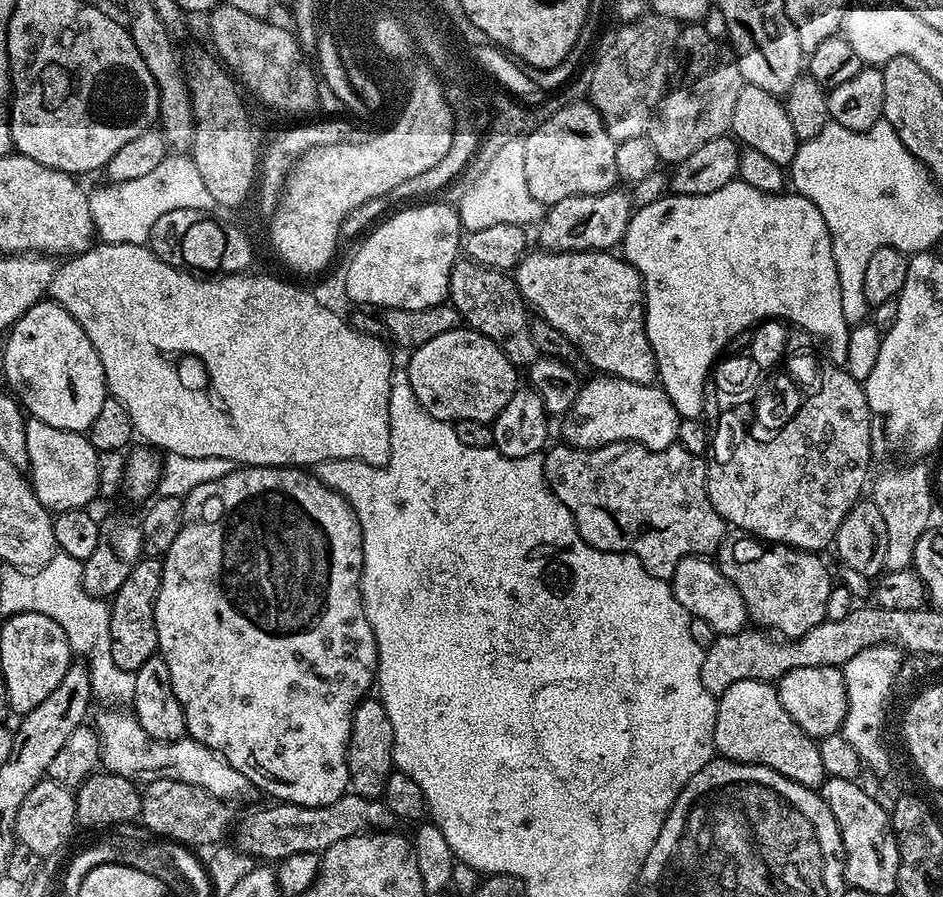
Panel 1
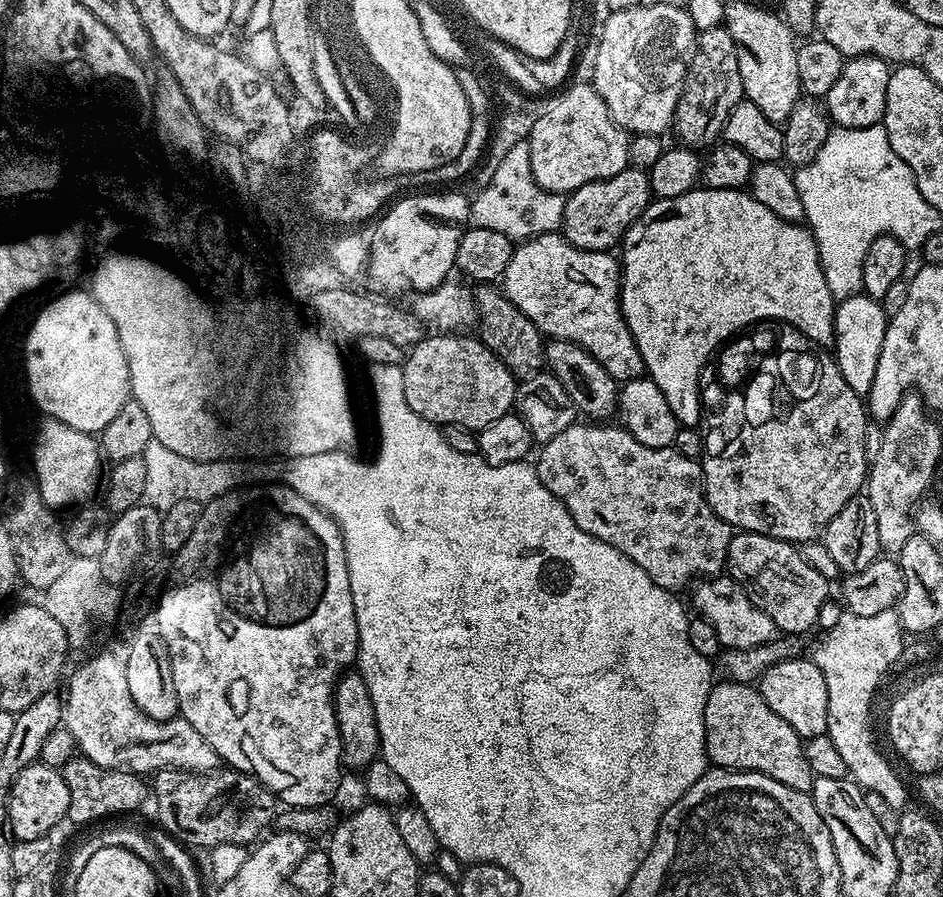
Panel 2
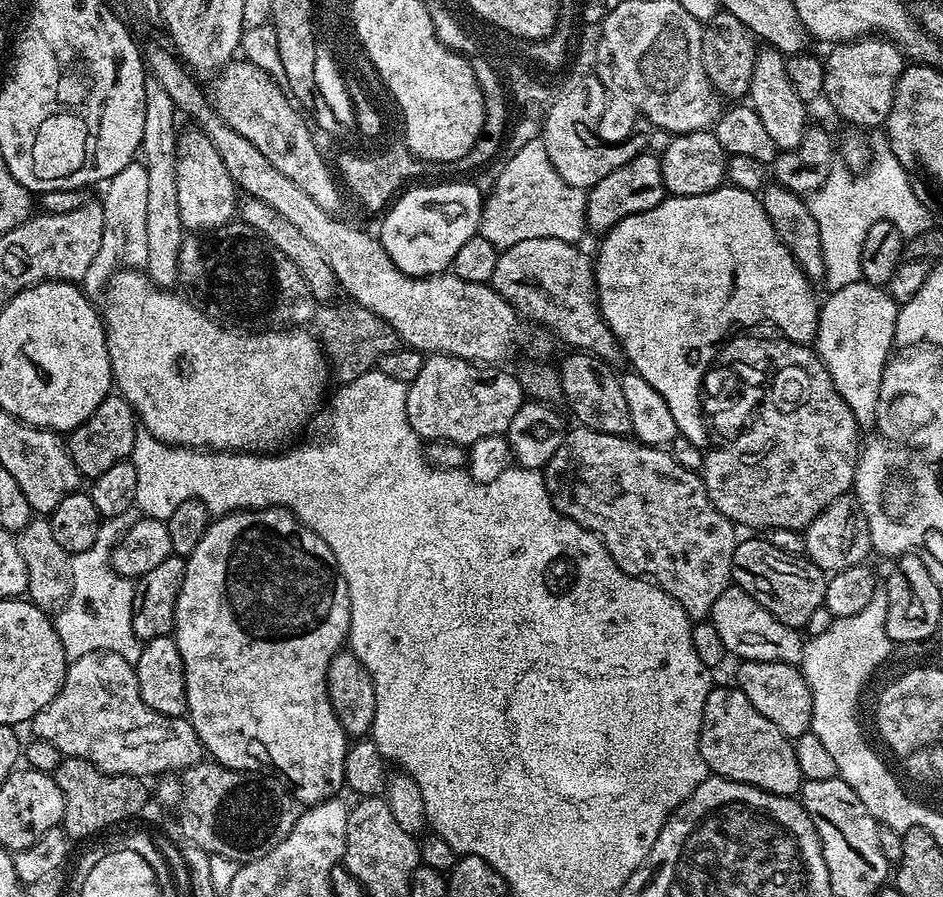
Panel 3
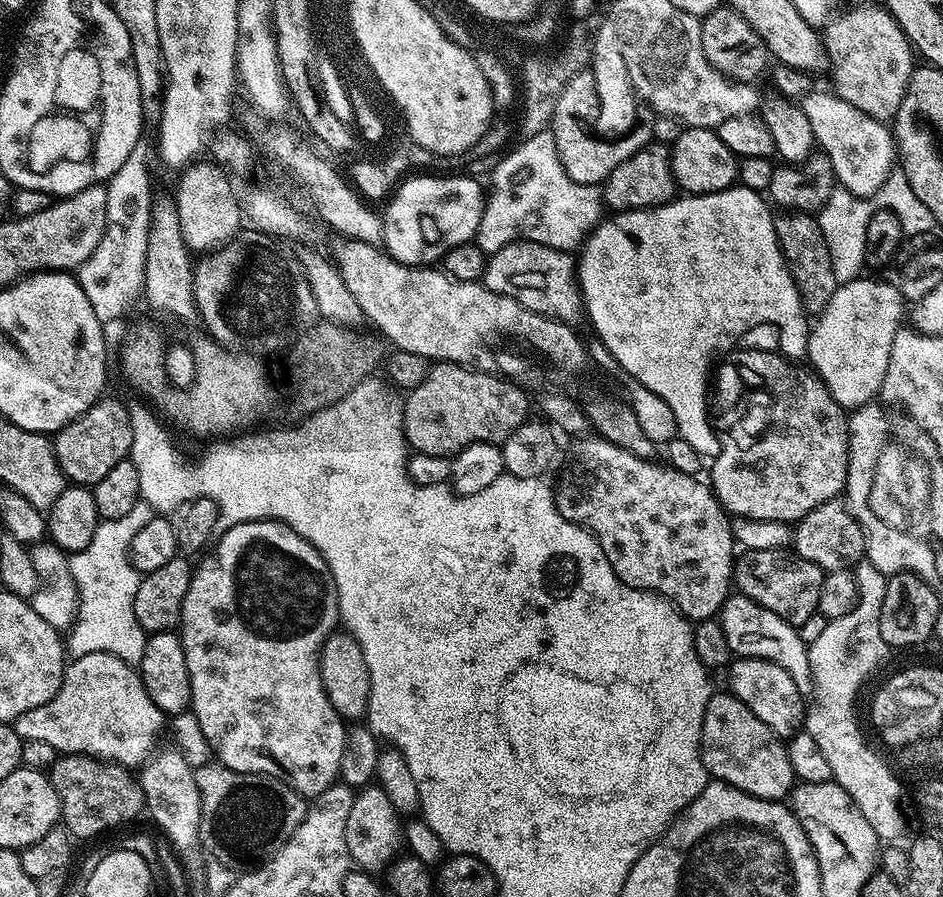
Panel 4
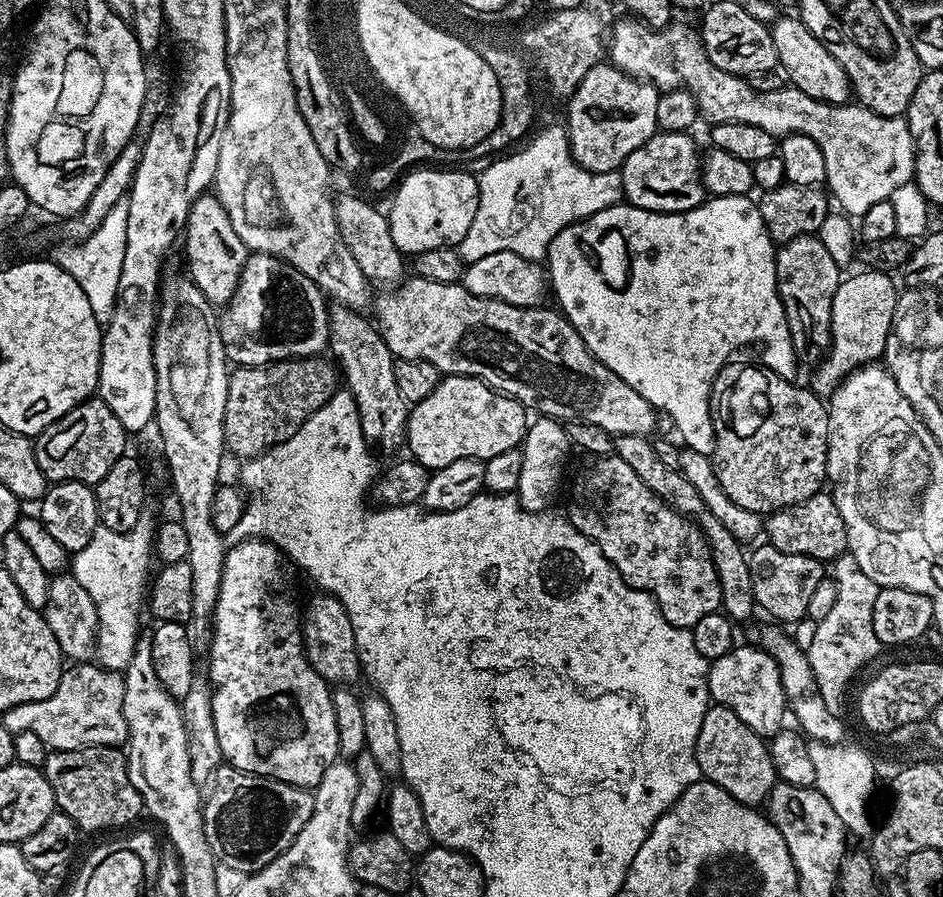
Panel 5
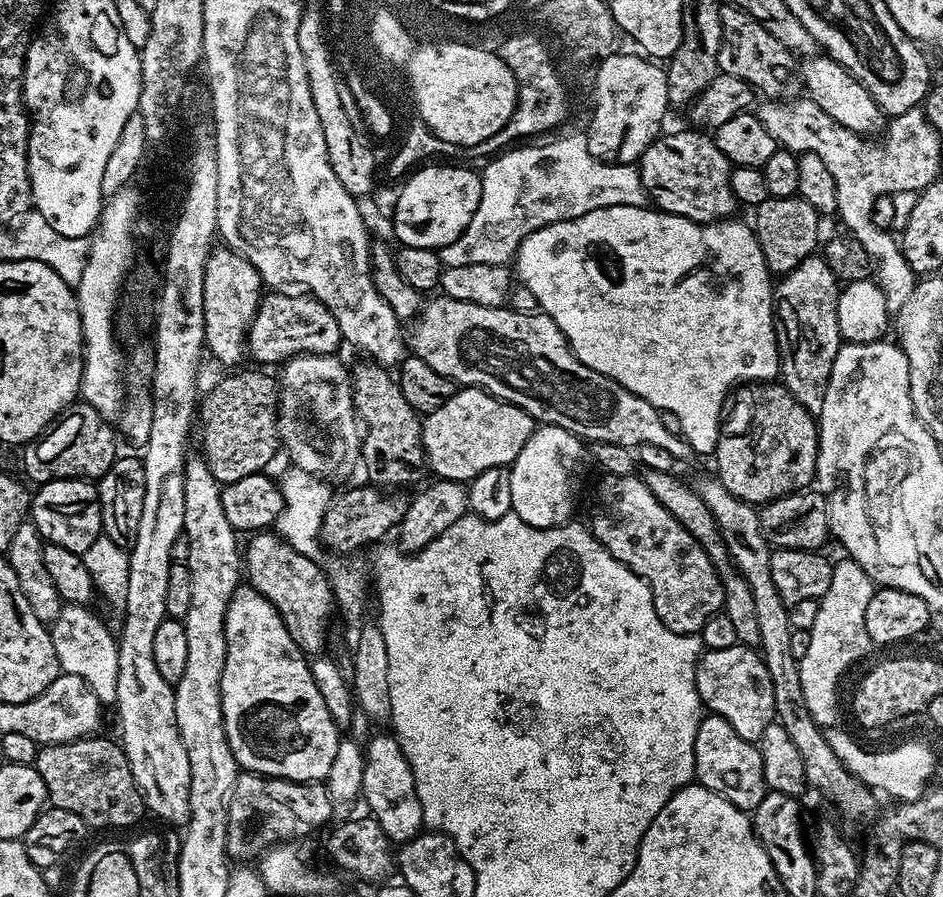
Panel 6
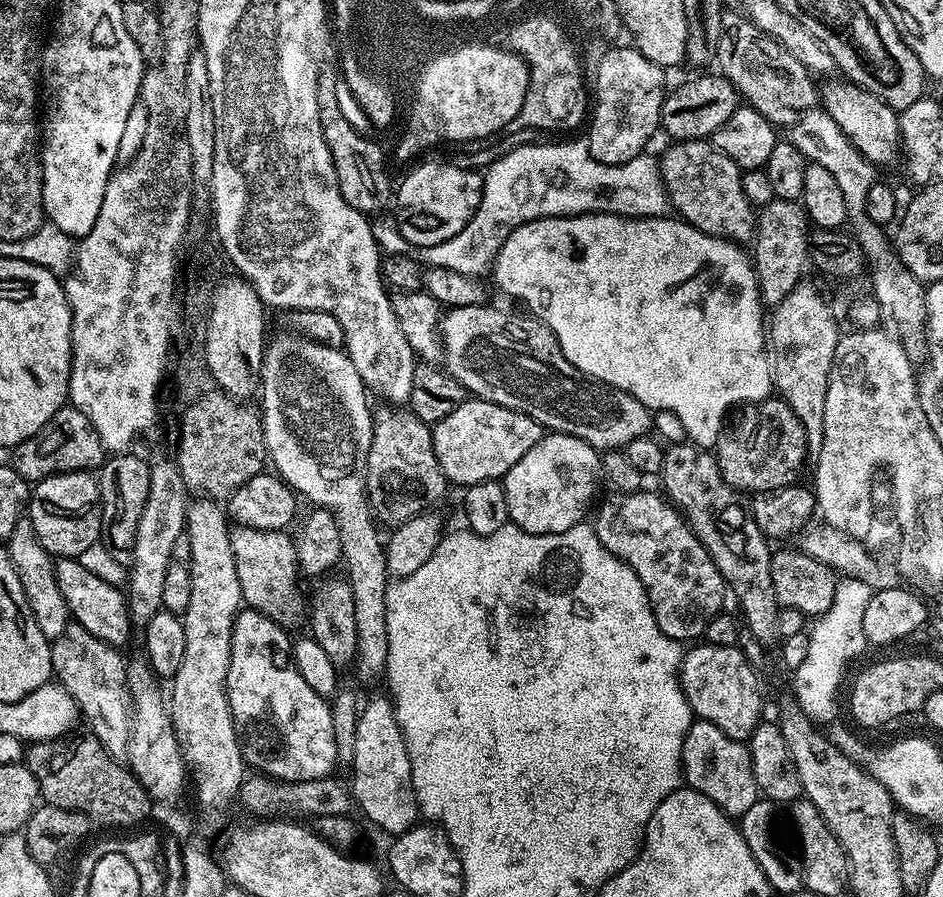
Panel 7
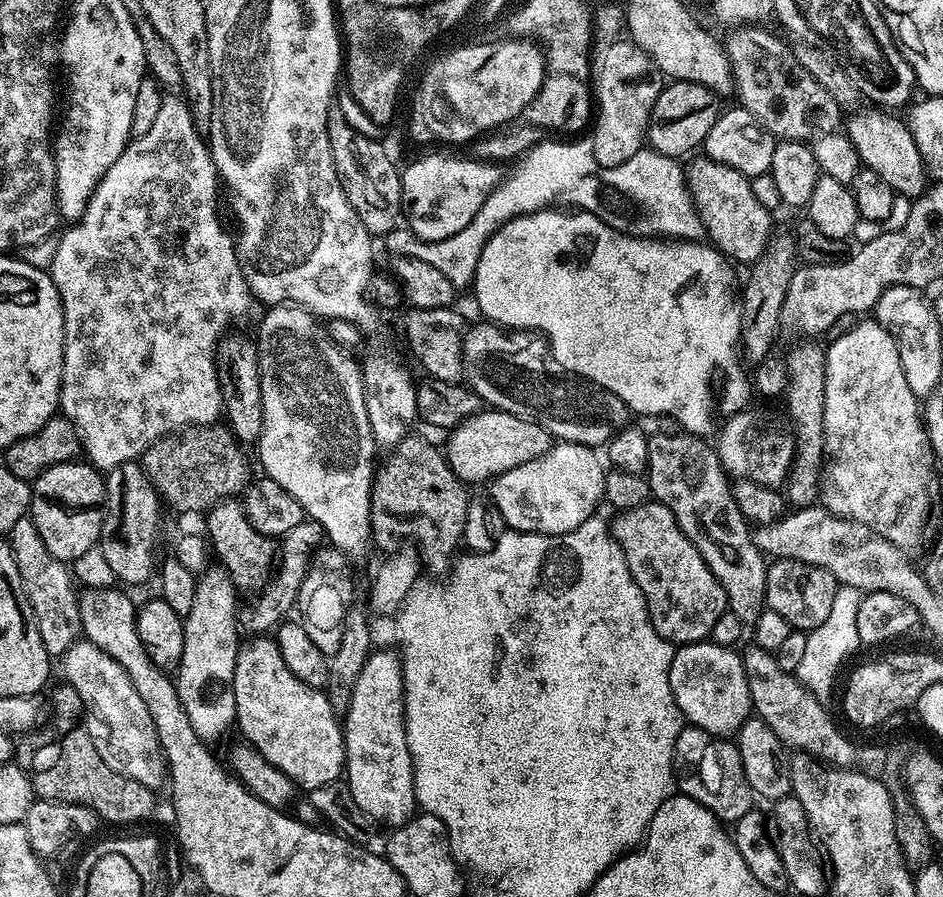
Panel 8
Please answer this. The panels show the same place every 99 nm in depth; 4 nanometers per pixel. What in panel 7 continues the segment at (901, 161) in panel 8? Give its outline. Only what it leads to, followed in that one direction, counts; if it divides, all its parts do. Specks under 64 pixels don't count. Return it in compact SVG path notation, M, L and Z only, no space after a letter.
M842 80L840 84L832 84L822 92L822 108L838 122L838 130L846 134L852 145L864 155L864 159L873 166L892 164L902 156L900 139L900 118L897 109L883 104L874 94L870 94L857 84Z

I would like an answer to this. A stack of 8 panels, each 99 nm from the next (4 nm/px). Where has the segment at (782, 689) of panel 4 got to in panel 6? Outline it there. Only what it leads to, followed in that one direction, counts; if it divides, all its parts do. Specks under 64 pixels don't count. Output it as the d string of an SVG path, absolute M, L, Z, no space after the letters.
M737 642L726 650L705 651L696 663L696 690L701 705L711 715L726 718L738 738L759 742L762 730L776 720L774 682L770 682L770 670L755 647Z

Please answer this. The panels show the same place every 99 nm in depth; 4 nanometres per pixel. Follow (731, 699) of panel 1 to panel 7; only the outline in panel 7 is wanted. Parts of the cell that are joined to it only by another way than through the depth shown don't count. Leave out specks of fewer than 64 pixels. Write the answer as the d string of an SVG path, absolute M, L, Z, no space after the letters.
M696 718L685 734L680 755L680 767L687 787L701 792L728 816L739 818L758 799L754 770L750 762L747 743L730 738L718 726Z

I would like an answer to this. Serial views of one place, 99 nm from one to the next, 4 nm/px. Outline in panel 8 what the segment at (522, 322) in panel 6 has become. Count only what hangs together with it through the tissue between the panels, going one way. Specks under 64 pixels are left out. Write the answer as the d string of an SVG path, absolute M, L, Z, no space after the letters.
M491 322L479 323L464 332L464 376L471 388L484 399L485 405L538 422L538 426L546 429L557 441L569 444L605 445L613 432L625 423L626 409L622 398L594 382L571 375L552 357L552 349L543 335L531 330L507 332Z

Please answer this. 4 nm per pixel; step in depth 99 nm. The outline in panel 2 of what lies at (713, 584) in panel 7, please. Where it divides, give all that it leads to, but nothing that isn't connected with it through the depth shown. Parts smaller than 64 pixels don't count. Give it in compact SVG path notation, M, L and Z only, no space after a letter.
M577 422L566 430L562 430L562 434L552 438L548 444L543 445L539 449L540 461L535 461L534 464L538 478L542 478L542 486L546 486L546 490L550 490L550 494L557 496L568 507L568 512L574 518L574 522L578 522L578 526L582 530L586 530L586 534L614 546L622 554L626 554L626 558L630 558L635 564L642 566L642 570L646 570L646 574L650 574L650 578L654 578L654 582L658 582L658 586L669 590L680 590L676 588L684 588L688 583L690 583L689 585L693 583L692 576L715 578L721 575L728 563L728 547L732 541L734 529L731 524L718 518L718 514L714 514L708 505L708 499L704 497L703 467L697 461L686 458L672 448L648 448L642 442L634 439L623 426L604 427L608 426L601 426L596 422Z

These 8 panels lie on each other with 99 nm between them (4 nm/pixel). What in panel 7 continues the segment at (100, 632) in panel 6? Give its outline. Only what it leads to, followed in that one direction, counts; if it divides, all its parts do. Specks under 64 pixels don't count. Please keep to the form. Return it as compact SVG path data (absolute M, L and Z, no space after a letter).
M72 622L68 625L66 638L51 641L52 670L55 679L76 700L76 707L89 720L96 737L104 743L108 753L117 758L123 757L128 750L128 740L132 736L133 713L132 694L130 691L130 675L124 669L124 660L117 649L111 648L106 642L94 638L85 628Z

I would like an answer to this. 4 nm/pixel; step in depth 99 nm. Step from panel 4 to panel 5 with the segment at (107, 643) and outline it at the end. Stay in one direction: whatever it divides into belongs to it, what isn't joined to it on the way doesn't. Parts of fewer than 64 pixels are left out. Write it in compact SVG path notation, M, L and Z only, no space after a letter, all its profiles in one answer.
M152 502L145 503L138 522L128 532L97 526L90 542L86 542L70 560L70 575L82 582L86 594L94 601L94 610L98 610L95 659L110 672L123 673L124 668L130 666L134 646L142 632L140 606L145 605L146 587L150 582L148 558L150 560L154 554L158 522L155 512Z

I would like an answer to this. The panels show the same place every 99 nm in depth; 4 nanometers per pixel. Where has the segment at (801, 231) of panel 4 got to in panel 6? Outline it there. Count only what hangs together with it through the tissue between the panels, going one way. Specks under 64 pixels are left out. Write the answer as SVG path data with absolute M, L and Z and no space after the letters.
M820 254L799 261L792 270L779 277L774 288L776 345L780 351L779 379L789 394L813 414L822 410L832 363L842 343L838 324L841 289L834 270L830 270Z

